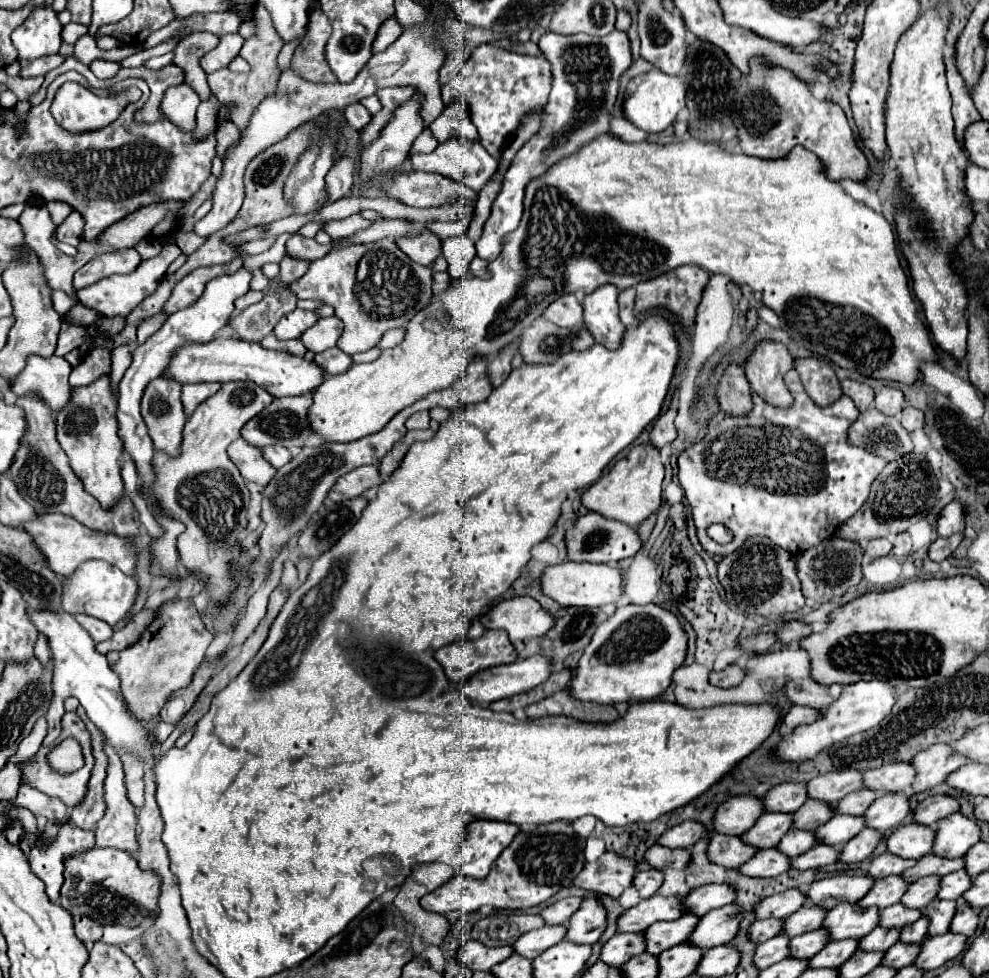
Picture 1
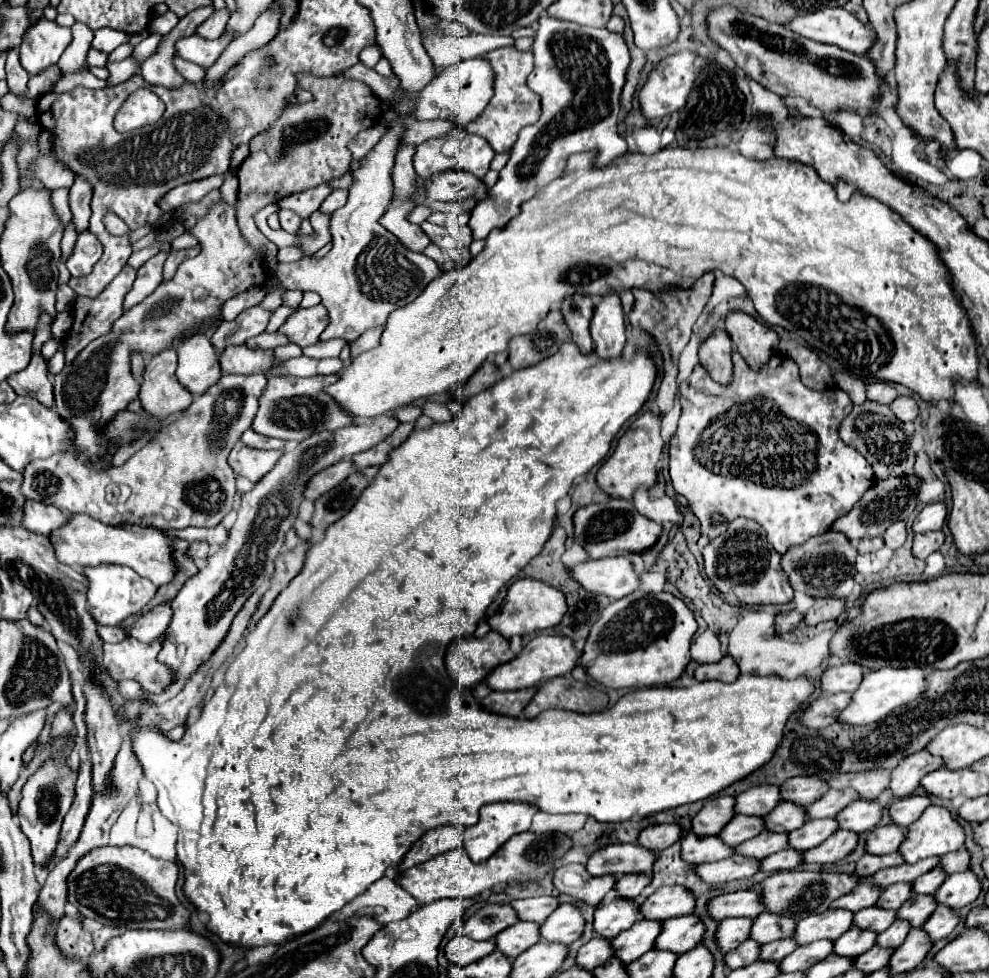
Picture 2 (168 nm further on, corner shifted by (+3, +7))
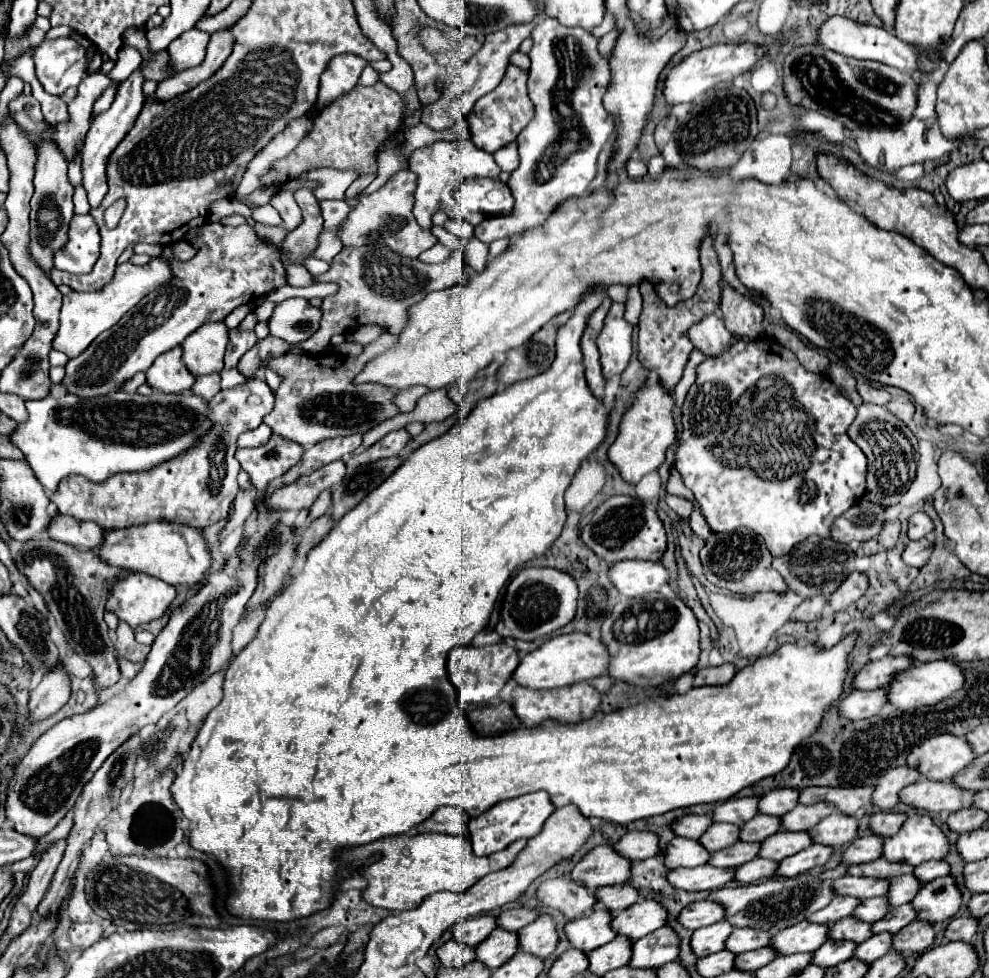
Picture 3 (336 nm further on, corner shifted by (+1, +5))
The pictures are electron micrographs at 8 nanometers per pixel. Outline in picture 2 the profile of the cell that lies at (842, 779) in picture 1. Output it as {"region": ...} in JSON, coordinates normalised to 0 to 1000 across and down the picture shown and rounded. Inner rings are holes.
{"region":[[[827,792],[801,794],[789,805],[793,819],[801,819],[811,825],[817,825],[823,819],[827,819],[837,807],[839,807],[837,801],[833,797],[829,797]]]}

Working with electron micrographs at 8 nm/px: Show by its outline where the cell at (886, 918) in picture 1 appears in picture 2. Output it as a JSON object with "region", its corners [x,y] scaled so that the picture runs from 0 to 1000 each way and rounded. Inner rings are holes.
{"region":[[[886,925],[863,934],[863,946],[866,946],[866,948],[870,948],[870,950],[880,950],[880,952],[886,952],[886,954],[896,952],[906,940],[908,940],[908,938],[906,938],[906,931],[892,929],[892,927],[886,927]]]}

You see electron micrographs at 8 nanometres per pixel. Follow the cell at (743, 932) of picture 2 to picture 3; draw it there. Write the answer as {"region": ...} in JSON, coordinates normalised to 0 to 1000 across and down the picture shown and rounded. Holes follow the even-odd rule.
{"region":[[[734,942],[704,950],[698,960],[700,974],[704,979],[712,979],[712,976],[720,976],[732,970],[732,962],[736,960],[736,954],[740,954],[740,946],[736,946]]]}

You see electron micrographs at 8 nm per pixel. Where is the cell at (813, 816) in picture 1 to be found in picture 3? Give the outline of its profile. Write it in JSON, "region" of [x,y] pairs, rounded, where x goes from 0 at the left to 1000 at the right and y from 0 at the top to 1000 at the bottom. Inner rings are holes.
{"region":[[[764,833],[748,846],[748,860],[768,862],[768,860],[772,860],[772,856],[779,856],[787,850],[789,850],[789,837],[787,835]]]}

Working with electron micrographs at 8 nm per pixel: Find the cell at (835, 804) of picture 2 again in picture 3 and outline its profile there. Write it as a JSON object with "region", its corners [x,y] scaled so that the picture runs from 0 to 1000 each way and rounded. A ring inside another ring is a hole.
{"region":[[[825,821],[825,823],[805,823],[801,829],[789,835],[791,850],[815,850],[825,844],[829,837],[837,835],[843,829],[843,823]]]}

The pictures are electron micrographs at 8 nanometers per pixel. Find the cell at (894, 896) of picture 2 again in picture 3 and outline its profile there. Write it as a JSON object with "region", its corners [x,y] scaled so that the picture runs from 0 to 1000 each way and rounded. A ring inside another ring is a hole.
{"region":[[[882,917],[878,921],[872,921],[861,938],[866,938],[868,942],[874,942],[874,944],[882,944],[882,942],[888,942],[890,938],[894,938],[894,934],[898,934],[898,919],[896,917]]]}

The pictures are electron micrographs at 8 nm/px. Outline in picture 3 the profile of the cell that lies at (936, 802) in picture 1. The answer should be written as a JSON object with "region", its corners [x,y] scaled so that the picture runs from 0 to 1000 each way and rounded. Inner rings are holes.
{"region":[[[886,829],[880,833],[878,848],[890,856],[902,856],[906,848],[914,842],[914,831],[902,831],[902,829]]]}

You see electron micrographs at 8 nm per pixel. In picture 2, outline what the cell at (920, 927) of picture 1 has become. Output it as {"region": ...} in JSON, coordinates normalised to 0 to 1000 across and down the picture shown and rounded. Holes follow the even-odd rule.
{"region":[[[908,940],[908,942],[904,942],[896,952],[892,952],[890,956],[888,956],[888,966],[890,968],[902,968],[902,970],[906,970],[906,968],[910,968],[912,964],[914,964],[914,960],[916,960],[916,956],[920,954],[920,944],[916,944],[914,940]]]}

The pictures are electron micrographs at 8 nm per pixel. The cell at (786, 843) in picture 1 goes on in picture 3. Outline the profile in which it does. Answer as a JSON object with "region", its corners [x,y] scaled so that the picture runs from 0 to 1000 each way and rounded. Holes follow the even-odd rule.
{"region":[[[746,860],[744,864],[736,866],[736,868],[728,868],[724,872],[718,874],[716,878],[716,884],[720,887],[744,887],[744,884],[750,884],[754,880],[760,880],[764,876],[764,868],[768,866],[768,862],[752,862],[752,860]]]}

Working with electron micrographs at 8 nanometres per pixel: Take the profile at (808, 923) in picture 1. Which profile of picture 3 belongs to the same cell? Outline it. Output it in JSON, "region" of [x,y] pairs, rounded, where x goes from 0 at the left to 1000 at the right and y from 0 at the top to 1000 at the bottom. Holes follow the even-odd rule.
{"region":[[[742,950],[742,954],[732,964],[732,970],[748,976],[748,974],[758,972],[758,970],[775,968],[779,958],[781,958],[779,954],[772,954],[772,952],[766,952],[766,950]]]}

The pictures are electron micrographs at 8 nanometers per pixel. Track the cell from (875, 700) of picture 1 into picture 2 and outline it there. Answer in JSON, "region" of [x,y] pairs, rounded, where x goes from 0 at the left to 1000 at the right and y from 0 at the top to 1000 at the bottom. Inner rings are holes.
{"region":[[[920,682],[920,684],[888,684],[888,686],[878,686],[872,694],[872,698],[868,700],[868,704],[861,709],[861,717],[859,723],[855,723],[849,731],[847,731],[847,739],[855,739],[855,741],[878,741],[888,737],[890,733],[898,731],[904,723],[916,721],[920,719],[920,715],[926,715],[928,711],[932,711],[932,707],[936,704],[934,700],[934,686],[930,682]]]}

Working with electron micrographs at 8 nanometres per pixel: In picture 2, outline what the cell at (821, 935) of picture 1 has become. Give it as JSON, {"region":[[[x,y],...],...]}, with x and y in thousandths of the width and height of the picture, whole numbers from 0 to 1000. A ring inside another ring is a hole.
{"region":[[[793,958],[793,960],[787,960],[787,962],[775,964],[770,968],[770,981],[772,983],[791,983],[795,976],[803,974],[805,968],[807,968],[807,964],[805,964],[803,958]]]}

